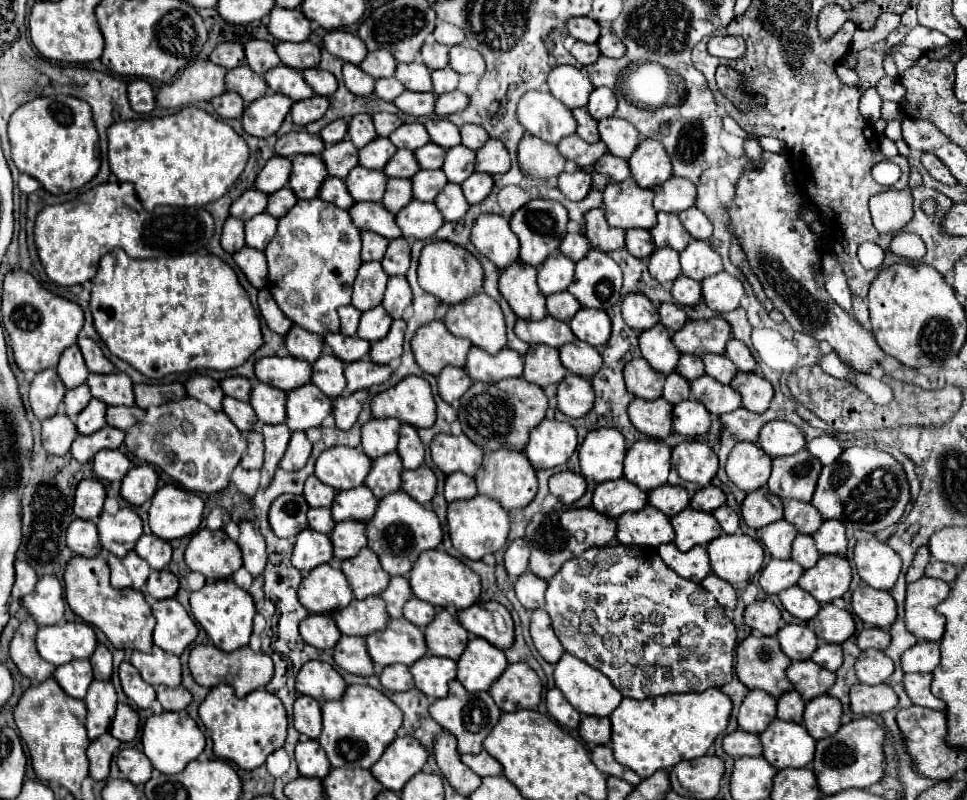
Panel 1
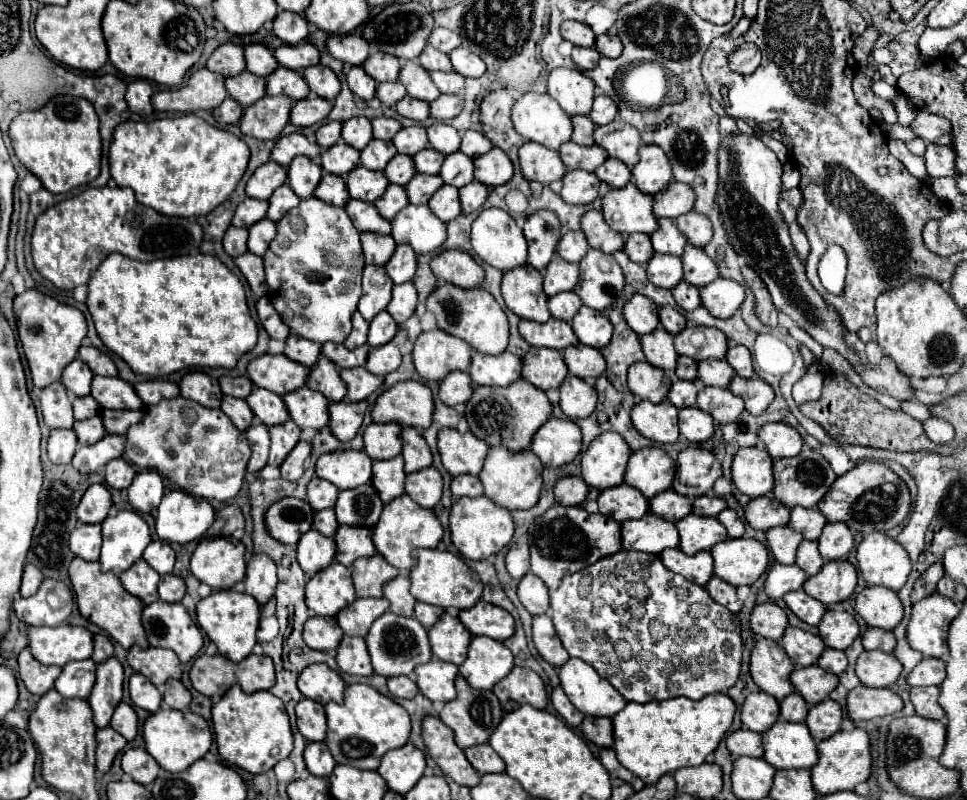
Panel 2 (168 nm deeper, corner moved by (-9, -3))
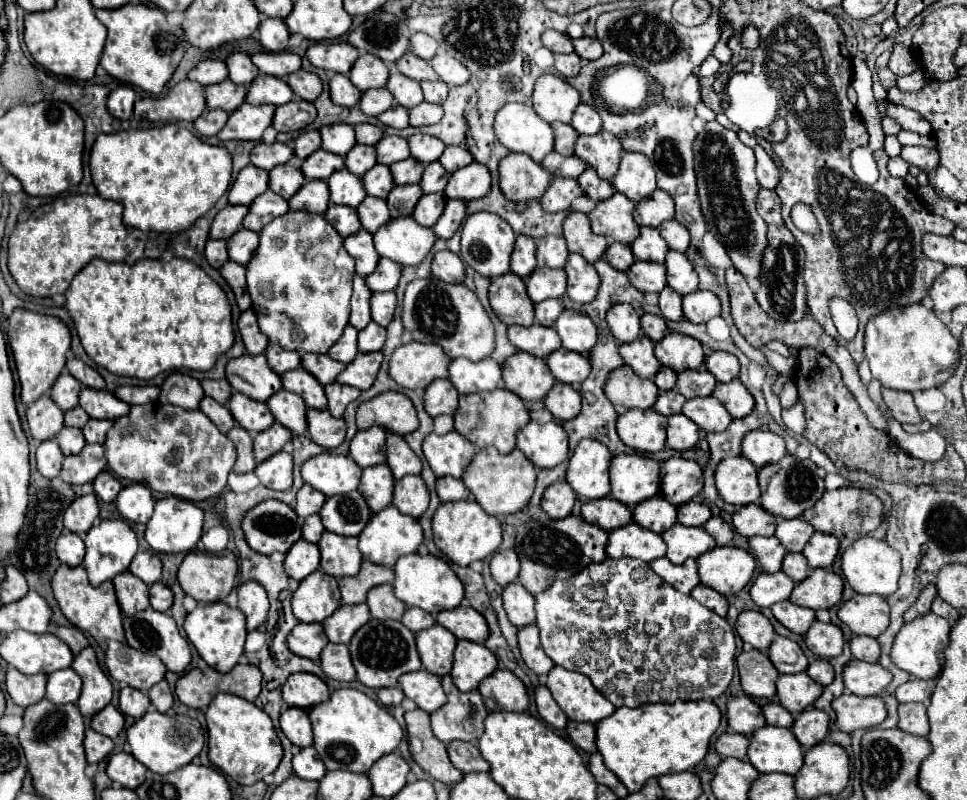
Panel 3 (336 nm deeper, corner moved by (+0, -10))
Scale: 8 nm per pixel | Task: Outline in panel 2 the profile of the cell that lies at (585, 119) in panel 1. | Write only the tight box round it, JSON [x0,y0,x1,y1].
[571,116,595,146]

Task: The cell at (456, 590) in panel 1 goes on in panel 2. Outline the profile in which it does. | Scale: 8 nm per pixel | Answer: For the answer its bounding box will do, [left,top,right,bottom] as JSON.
[411,550,483,610]

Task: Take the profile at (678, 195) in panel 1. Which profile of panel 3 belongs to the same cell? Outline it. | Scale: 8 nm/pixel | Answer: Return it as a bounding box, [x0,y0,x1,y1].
[634,189,674,227]

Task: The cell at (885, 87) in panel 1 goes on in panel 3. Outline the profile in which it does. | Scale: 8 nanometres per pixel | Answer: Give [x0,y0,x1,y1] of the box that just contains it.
[896,131,936,147]

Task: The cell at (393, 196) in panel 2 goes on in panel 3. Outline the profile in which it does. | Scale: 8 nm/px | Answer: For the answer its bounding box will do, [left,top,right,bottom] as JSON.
[358,197,390,233]

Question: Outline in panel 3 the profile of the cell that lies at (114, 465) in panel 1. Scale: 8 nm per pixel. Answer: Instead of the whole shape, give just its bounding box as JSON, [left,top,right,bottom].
[94,471,122,501]

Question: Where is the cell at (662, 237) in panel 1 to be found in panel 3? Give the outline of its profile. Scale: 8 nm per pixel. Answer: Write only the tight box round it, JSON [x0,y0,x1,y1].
[632,227,670,261]

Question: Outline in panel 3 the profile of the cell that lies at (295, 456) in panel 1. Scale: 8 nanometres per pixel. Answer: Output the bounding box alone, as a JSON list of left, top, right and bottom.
[254,451,292,491]

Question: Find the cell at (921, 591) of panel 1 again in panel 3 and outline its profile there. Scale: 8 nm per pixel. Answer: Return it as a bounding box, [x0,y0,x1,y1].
[890,611,950,679]

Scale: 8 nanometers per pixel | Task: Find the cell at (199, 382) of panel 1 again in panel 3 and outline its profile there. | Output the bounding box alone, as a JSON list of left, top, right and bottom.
[160,373,204,409]

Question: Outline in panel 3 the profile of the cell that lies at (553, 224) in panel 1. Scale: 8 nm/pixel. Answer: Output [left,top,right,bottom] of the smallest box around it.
[510,235,536,277]

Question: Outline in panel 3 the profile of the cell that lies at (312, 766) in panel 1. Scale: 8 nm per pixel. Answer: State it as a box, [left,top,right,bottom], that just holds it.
[294,747,326,781]

